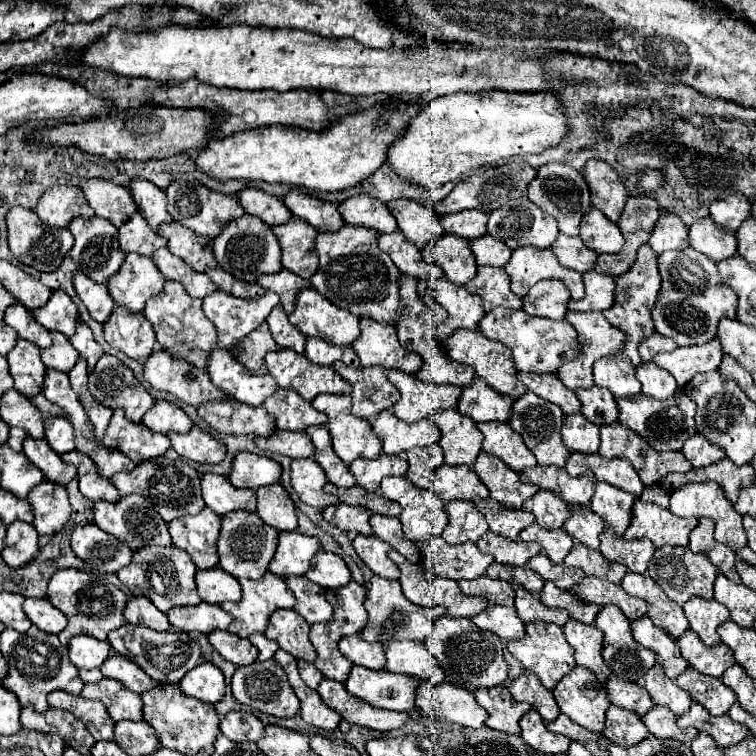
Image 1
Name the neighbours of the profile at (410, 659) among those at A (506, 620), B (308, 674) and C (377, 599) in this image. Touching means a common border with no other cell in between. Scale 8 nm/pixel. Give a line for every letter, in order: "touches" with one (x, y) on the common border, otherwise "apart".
A: apart
B: apart
C: touches (405, 639)

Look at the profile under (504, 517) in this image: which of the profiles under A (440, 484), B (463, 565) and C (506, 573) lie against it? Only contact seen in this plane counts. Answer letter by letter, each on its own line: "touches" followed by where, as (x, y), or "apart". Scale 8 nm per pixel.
A: touches (480, 497)
B: apart
C: apart

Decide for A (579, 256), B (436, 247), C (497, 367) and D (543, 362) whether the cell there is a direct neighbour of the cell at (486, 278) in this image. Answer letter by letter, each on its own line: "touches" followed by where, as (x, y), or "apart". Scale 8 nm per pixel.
A: apart
B: touches (473, 277)
C: apart
D: touches (503, 306)

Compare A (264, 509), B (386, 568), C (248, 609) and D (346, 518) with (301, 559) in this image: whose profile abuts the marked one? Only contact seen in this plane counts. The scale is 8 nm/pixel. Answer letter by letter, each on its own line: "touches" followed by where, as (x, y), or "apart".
A: touches (287, 530)
B: apart
C: touches (275, 574)
D: apart

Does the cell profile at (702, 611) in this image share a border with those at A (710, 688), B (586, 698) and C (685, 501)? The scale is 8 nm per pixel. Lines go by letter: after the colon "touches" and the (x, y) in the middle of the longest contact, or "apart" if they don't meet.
A: apart
B: apart
C: apart

